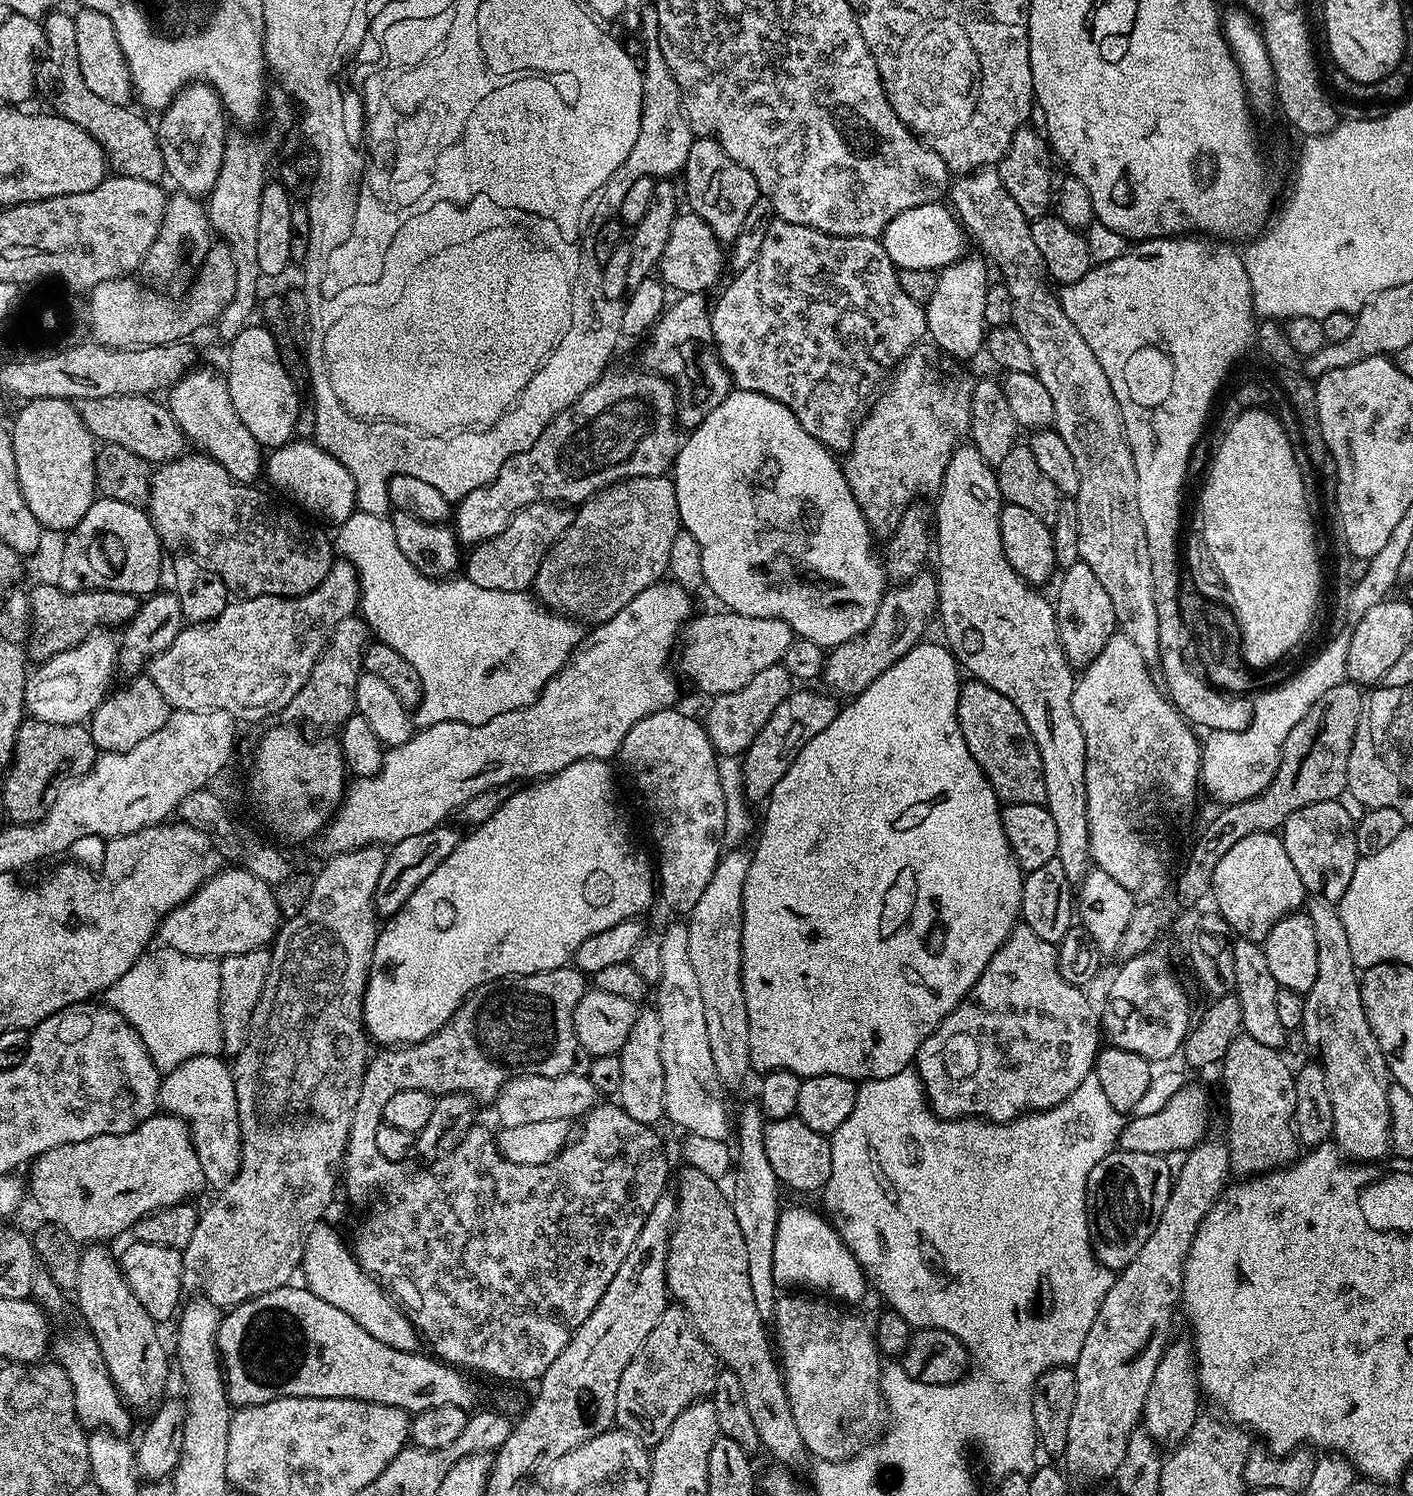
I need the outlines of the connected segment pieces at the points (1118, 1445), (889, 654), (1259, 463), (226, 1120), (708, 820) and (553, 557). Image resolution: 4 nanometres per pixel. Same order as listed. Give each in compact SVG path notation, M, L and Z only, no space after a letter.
M1205 1138L1196 1145L1195 1148L1189 1148L1183 1157L1184 1165L1178 1168L1172 1181L1172 1189L1166 1198L1166 1206L1162 1206L1162 1214L1158 1218L1155 1230L1146 1238L1142 1250L1138 1250L1136 1257L1126 1265L1125 1268L1119 1269L1118 1275L1113 1279L1110 1290L1094 1318L1094 1326L1086 1333L1086 1342L1082 1342L1082 1354L1078 1354L1074 1365L1076 1370L1076 1397L1074 1398L1074 1414L1070 1414L1070 1430L1066 1430L1066 1450L1063 1459L1068 1460L1068 1464L1080 1476L1085 1476L1088 1480L1104 1480L1115 1477L1118 1466L1122 1466L1122 1458L1126 1454L1126 1446L1130 1443L1130 1434L1141 1423L1144 1414L1144 1403L1146 1402L1146 1390L1150 1390L1150 1382L1154 1382L1154 1370L1158 1370L1158 1362L1164 1353L1164 1347L1170 1342L1168 1331L1172 1328L1172 1311L1177 1311L1178 1305L1182 1300L1184 1291L1184 1263L1188 1261L1188 1251L1194 1242L1194 1234L1198 1232L1198 1226L1202 1218L1212 1209L1213 1204L1220 1199L1226 1185L1230 1180L1230 1161L1228 1158L1228 1149L1223 1143L1220 1144L1213 1138Z
M922 570L913 580L889 587L880 598L878 614L872 625L846 644L827 653L822 673L823 687L837 698L855 698L870 686L894 662L901 660L915 644L925 639L924 631L934 620L940 602L940 586L931 571Z
M1264 406L1245 407L1240 413L1242 413L1241 416L1229 426L1228 433L1221 438L1220 445L1216 448L1216 457L1212 460L1212 469L1204 480L1204 489L1200 492L1201 528L1198 532L1209 548L1210 558L1218 573L1221 574L1221 581L1225 583L1228 591L1227 599L1234 609L1236 623L1239 624L1244 661L1249 669L1259 670L1258 668L1268 668L1271 664L1278 663L1291 648L1298 647L1300 639L1307 634L1308 627L1316 616L1316 607L1320 604L1320 552L1316 549L1316 528L1312 525L1314 512L1307 506L1306 497L1303 494L1302 474L1299 473L1298 464L1294 460L1294 450L1282 422L1279 421L1275 411Z
M195 1056L190 1058L186 1062L182 1062L176 1068L169 1068L163 1073L160 1081L160 1093L158 1095L158 1104L161 1109L169 1116L178 1116L185 1124L188 1125L188 1129L192 1132L192 1145L194 1150L198 1154L198 1162L202 1166L202 1174L205 1181L210 1185L213 1184L213 1189L219 1190L225 1188L230 1181L236 1176L236 1171L240 1165L240 1127L238 1126L238 1102L236 1101L236 1095L234 1094L234 1082L232 1081L232 1069L227 1063L223 1064L223 1059L220 1056Z
M675 707L642 718L626 734L618 753L618 761L628 771L634 787L644 799L644 808L652 819L652 838L656 844L656 881L659 899L676 912L691 913L698 899L710 882L714 866L720 860L724 848L726 826L726 802L720 781L718 754L712 749L708 730L699 719L676 712Z
M667 475L630 476L627 480L619 480L575 509L570 526L556 539L542 566L538 566L535 599L547 609L585 625L605 624L626 606L626 602L634 602L642 590L665 579L670 562L670 542L674 542L674 534L681 531L676 487Z

